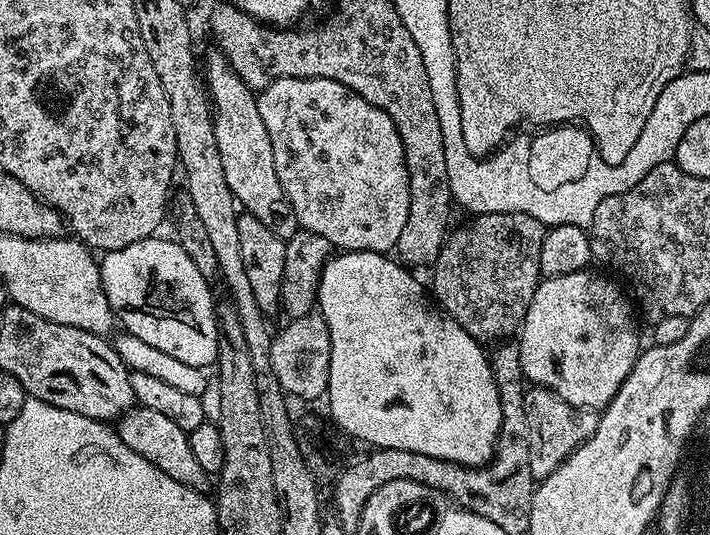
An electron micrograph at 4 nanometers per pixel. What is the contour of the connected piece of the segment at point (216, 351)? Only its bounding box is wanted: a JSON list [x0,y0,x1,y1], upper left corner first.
[100,238,220,369]

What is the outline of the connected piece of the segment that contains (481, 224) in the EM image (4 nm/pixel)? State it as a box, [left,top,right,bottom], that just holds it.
[430,212,546,342]

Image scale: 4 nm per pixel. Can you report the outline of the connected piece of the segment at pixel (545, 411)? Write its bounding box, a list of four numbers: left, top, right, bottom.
[524,386,600,478]

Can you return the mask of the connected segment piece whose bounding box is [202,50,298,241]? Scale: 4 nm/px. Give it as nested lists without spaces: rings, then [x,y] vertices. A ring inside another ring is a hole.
[[[212,50],[202,64],[205,64],[202,76],[210,97],[214,138],[218,142],[226,186],[230,186],[236,195],[237,205],[247,215],[258,218],[266,230],[274,230],[278,239],[288,240],[298,231],[296,215],[282,190],[282,182],[278,182],[278,170],[274,170],[274,146],[270,146],[266,122],[262,122],[262,114],[258,114],[257,93],[245,86],[219,50]]]

